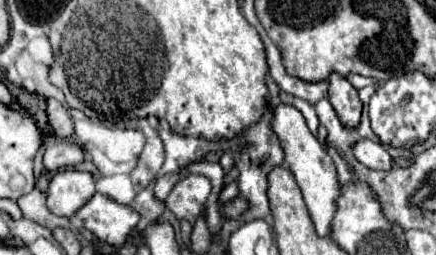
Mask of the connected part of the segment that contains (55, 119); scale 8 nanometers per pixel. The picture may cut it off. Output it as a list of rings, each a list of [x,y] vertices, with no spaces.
[[[55,99],[47,101],[47,113],[49,113],[49,123],[57,137],[67,139],[73,135],[73,121],[71,121],[69,113]]]

